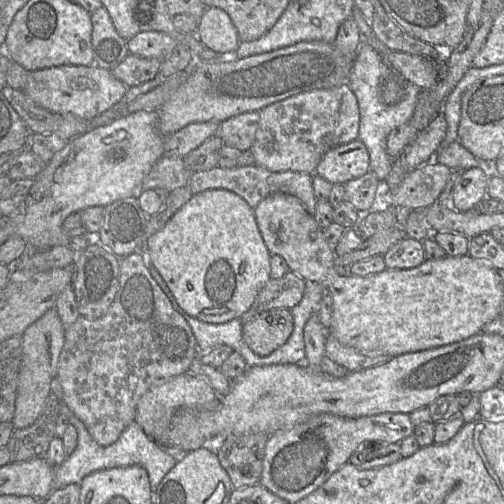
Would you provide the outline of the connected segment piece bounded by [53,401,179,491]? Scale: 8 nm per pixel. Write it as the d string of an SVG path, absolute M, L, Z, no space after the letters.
M62 401L61 412L76 426L78 444L74 452L60 466L55 468L53 490L70 484L80 484L86 476L99 470L138 465L147 470L151 488L154 491L179 460L179 457L176 457L174 453L149 437L136 421L133 421L113 444L102 446L91 437L84 423Z

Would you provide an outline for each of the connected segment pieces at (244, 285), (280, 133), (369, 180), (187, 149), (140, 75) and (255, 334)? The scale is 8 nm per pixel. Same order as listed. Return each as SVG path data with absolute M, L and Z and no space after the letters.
M208 189L192 197L165 223L165 225L156 233L147 236L142 248L147 260L157 269L164 279L171 293L175 297L178 305L190 316L207 323L225 323L232 319L240 319L250 309L254 307L257 295L270 276L270 257L264 240L259 231L254 210L248 203L236 193L226 189Z
M348 83L293 95L262 108L259 116L250 152L256 165L273 172L295 171L313 175L329 149L358 139L358 102Z
M369 170L363 176L348 181L344 184L344 202L348 202L357 211L369 210L376 198L382 182Z
M208 121L192 123L181 130L164 136L165 155L184 157L209 138L216 136L219 123Z
M129 53L111 72L130 88L158 78L162 63L162 59L144 58Z
M287 308L259 311L242 323L244 342L259 356L268 356L286 343L294 328L291 310Z

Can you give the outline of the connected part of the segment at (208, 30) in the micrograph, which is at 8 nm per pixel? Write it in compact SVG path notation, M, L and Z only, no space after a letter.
M207 7L199 20L197 37L207 48L221 54L234 54L240 44L229 15L217 7Z

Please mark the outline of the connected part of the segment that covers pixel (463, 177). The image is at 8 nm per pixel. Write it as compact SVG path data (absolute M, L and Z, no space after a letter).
M472 167L460 175L454 188L451 206L460 212L466 212L487 196L489 169Z

